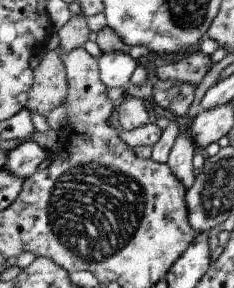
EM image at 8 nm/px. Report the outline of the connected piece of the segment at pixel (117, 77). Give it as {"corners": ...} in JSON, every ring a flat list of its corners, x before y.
{"corners":[[103,53,98,60,99,79,108,89,125,88,130,84,130,78,139,66,128,53]]}

